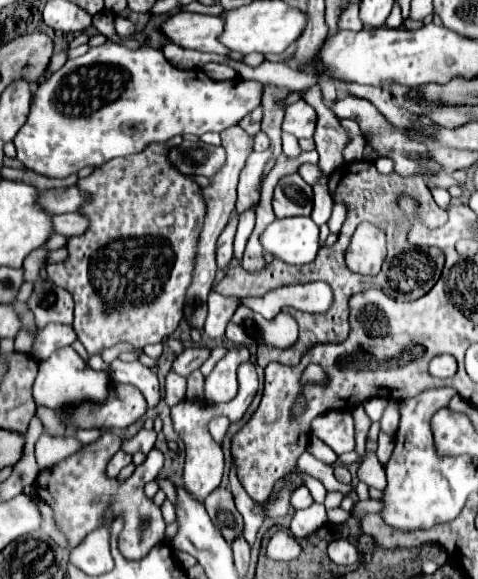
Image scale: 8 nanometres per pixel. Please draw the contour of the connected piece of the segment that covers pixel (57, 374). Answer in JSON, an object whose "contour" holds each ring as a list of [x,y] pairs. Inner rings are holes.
{"contour":[[[63,347],[55,351],[47,361],[39,363],[39,375],[33,385],[33,399],[37,407],[49,407],[61,415],[67,407],[75,407],[85,401],[105,403],[109,391],[111,391],[109,373],[93,371],[73,347]]]}

